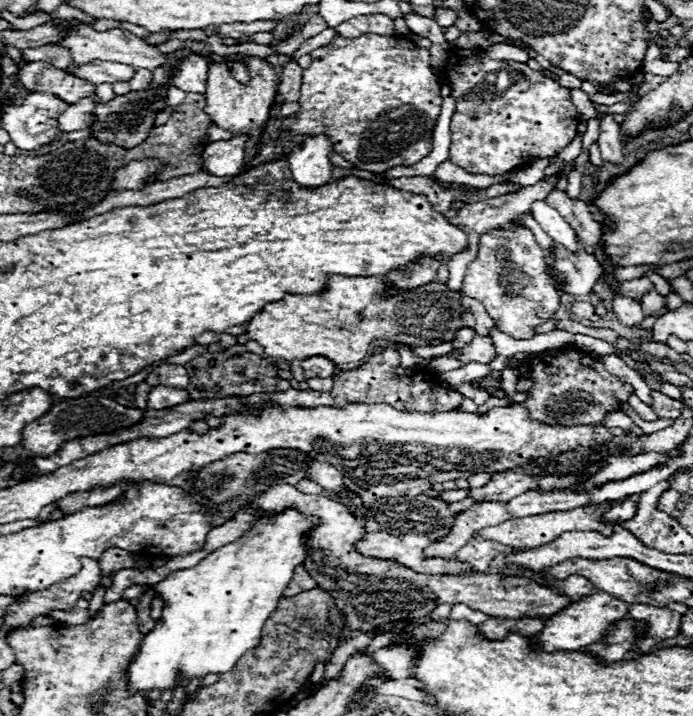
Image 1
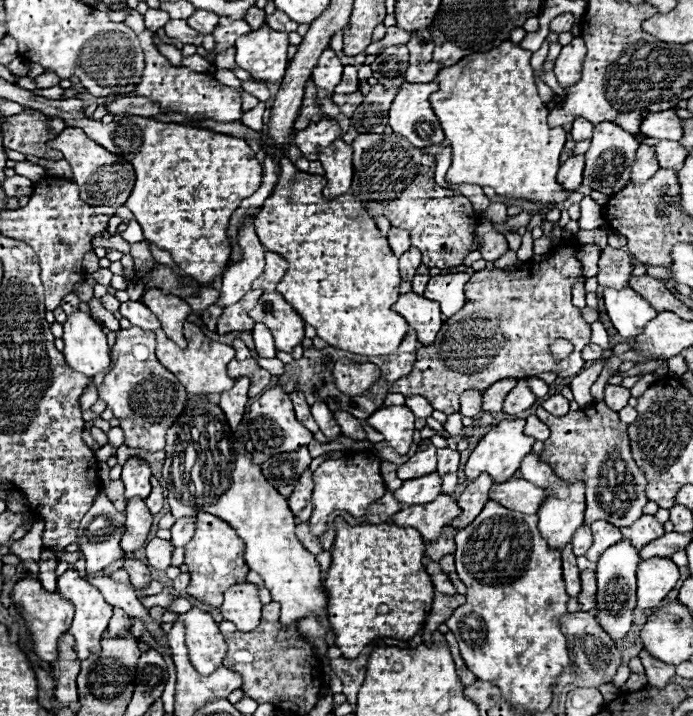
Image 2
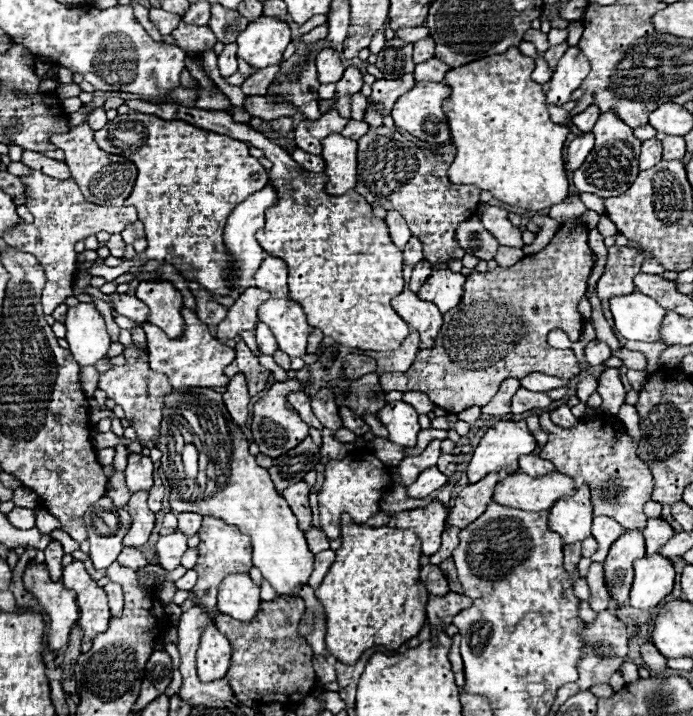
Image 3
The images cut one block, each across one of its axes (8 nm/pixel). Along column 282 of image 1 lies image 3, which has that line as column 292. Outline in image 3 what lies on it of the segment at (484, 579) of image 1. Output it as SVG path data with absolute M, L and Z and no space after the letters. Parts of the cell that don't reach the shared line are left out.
M296 482L282 492L282 496L288 500L292 512L298 516L298 526L304 532L308 532L312 528L312 510L308 506L308 490L310 490L310 486L306 482Z

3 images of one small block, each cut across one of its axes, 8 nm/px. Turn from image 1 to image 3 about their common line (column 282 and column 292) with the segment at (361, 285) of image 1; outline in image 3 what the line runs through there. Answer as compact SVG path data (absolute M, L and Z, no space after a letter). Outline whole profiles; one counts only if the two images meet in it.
M270 298L260 306L258 320L270 326L278 348L290 358L302 358L306 354L308 336L314 328L306 322L306 314L298 302L290 298Z

